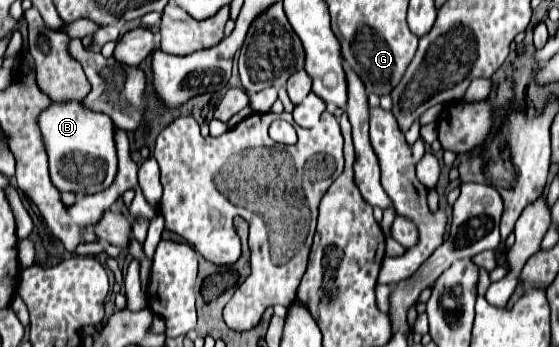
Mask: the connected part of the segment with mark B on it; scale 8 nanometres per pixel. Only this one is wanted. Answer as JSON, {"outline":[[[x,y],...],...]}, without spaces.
{"outline":[[[52,100],[50,106],[38,114],[36,124],[40,128],[44,150],[48,154],[50,180],[60,192],[74,192],[78,196],[96,194],[106,190],[114,182],[118,166],[114,122],[106,114],[94,112],[78,100]]]}

